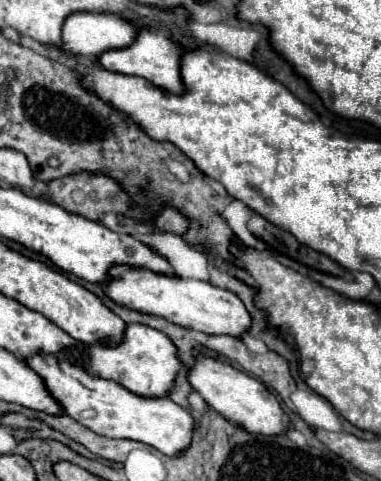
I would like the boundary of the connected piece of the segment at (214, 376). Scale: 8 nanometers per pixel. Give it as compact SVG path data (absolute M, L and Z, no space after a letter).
M195 351L195 357L197 357L197 363L189 371L189 381L193 389L209 403L209 407L221 413L227 421L255 435L285 435L291 429L291 419L281 409L275 395L261 381L249 377L243 371L233 369L229 363L211 359L201 351Z

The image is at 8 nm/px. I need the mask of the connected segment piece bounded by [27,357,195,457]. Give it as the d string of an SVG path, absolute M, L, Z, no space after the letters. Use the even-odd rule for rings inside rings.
M33 357L27 361L29 367L43 377L47 389L65 409L65 413L97 435L111 439L133 439L145 443L167 457L179 457L193 439L195 419L189 409L173 403L169 397L145 399L129 393L123 385L115 381L105 381L87 373L85 369L73 365L71 361L53 361L53 357Z

